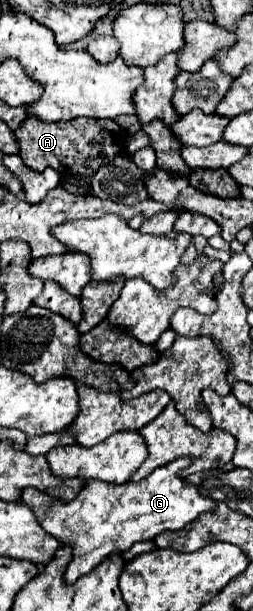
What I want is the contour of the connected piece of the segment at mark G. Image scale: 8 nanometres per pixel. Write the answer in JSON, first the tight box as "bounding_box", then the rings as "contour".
{"bounding_box":[22,458,216,582],"contour":[[[178,458],[156,468],[138,482],[128,480],[126,484],[112,484],[88,480],[80,494],[70,502],[52,498],[36,488],[26,488],[22,490],[22,502],[32,508],[36,520],[48,534],[56,536],[62,544],[72,544],[74,556],[64,578],[66,582],[76,582],[76,578],[92,572],[108,554],[126,552],[134,542],[152,540],[164,530],[182,530],[202,512],[216,508],[216,502],[210,496],[204,496],[200,486],[188,484],[178,476],[178,472],[192,462],[192,458]]]}

